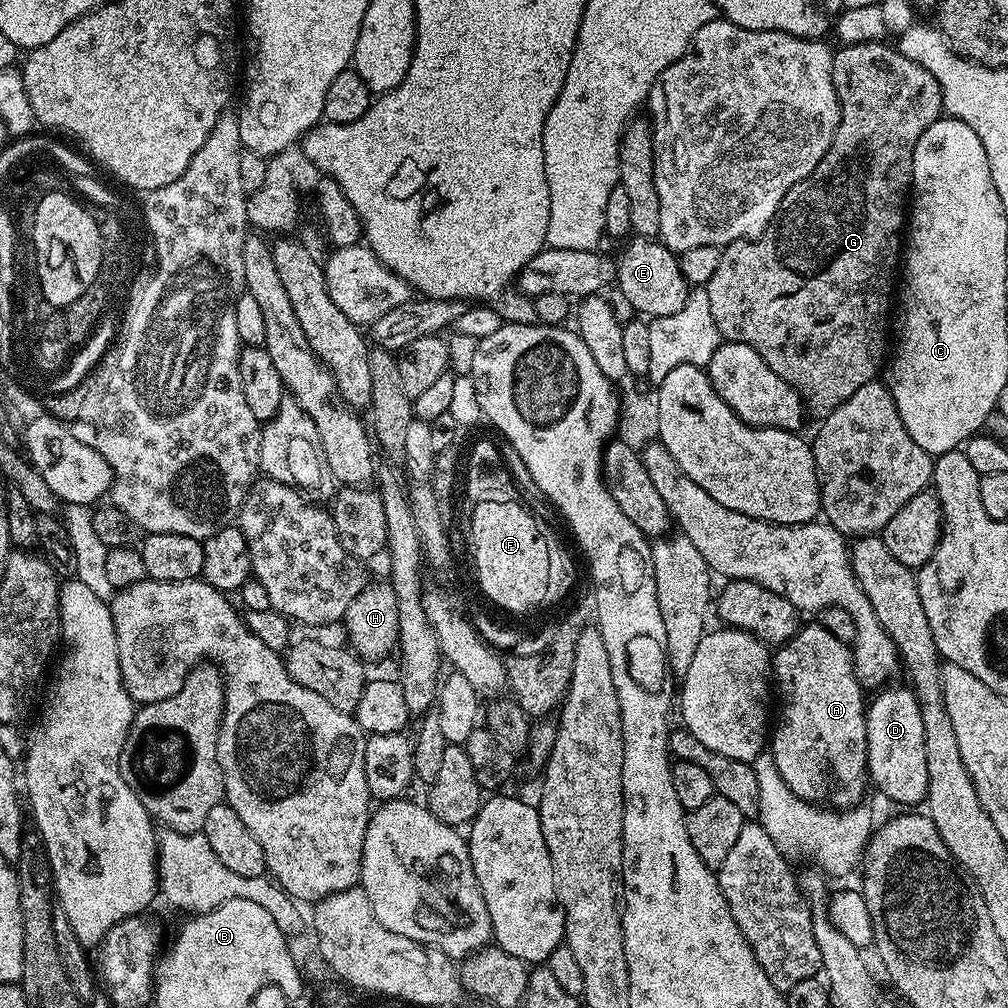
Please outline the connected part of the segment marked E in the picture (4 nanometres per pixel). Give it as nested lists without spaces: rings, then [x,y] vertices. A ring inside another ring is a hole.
[[[632,238],[615,259],[615,287],[620,287],[622,300],[630,304],[633,313],[644,318],[655,318],[674,314],[686,306],[690,286],[680,269],[677,253],[671,252],[659,239]]]

